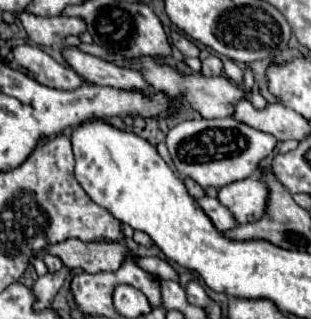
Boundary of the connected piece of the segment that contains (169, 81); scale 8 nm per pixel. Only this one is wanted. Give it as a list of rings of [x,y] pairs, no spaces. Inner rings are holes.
[[[81,43],[79,47],[81,51],[85,53],[91,53],[95,57],[103,57],[107,61],[113,61],[121,67],[129,67],[129,69],[141,69],[143,75],[145,75],[145,81],[155,89],[155,91],[163,91],[167,93],[169,97],[183,97],[195,111],[199,111],[205,119],[215,119],[215,117],[233,117],[233,111],[235,111],[235,105],[245,97],[253,103],[253,107],[257,109],[265,109],[267,101],[255,93],[255,91],[245,91],[243,87],[235,85],[231,79],[227,77],[201,77],[201,75],[191,75],[191,77],[183,77],[181,73],[173,71],[169,65],[157,65],[155,59],[151,57],[141,57],[141,59],[135,59],[135,61],[127,61],[127,59],[121,59],[121,57],[115,57],[111,53],[107,53],[103,47],[99,45],[85,45]]]

